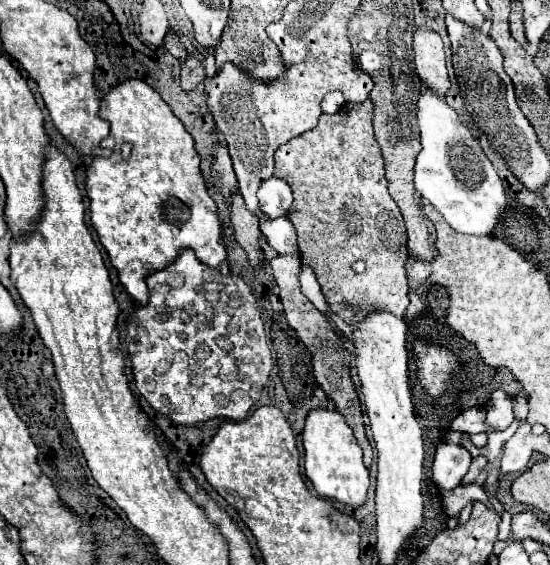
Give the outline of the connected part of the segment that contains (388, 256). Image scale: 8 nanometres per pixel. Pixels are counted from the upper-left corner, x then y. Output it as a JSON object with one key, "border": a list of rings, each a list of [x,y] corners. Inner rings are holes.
{"border":[[[370,99],[364,103],[346,103],[334,115],[320,115],[318,125],[312,131],[306,131],[288,143],[276,149],[276,171],[274,175],[284,179],[294,195],[294,203],[286,213],[288,221],[294,225],[298,233],[298,245],[302,251],[304,263],[314,271],[320,289],[330,305],[330,309],[342,319],[350,321],[350,313],[342,309],[342,301],[350,301],[352,305],[364,311],[390,311],[396,317],[406,315],[408,307],[408,283],[404,263],[408,257],[406,249],[406,227],[402,213],[394,199],[388,195],[388,181],[384,177],[384,159],[380,147],[374,139],[372,129],[374,105]],[[366,261],[364,273],[354,273],[352,263]]]}

